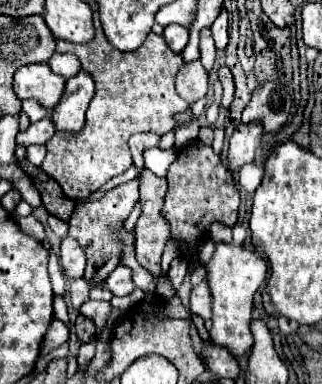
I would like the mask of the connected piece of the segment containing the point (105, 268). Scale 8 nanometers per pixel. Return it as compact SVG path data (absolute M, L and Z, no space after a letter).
M138 176L132 182L120 184L112 190L108 190L102 198L86 202L84 206L78 206L70 218L70 236L74 240L80 242L80 246L86 252L88 264L86 264L86 274L84 280L94 286L100 284L108 278L108 274L118 266L118 236L108 232L108 226L122 226L122 220L128 218L128 214L132 212L136 200L138 200Z

